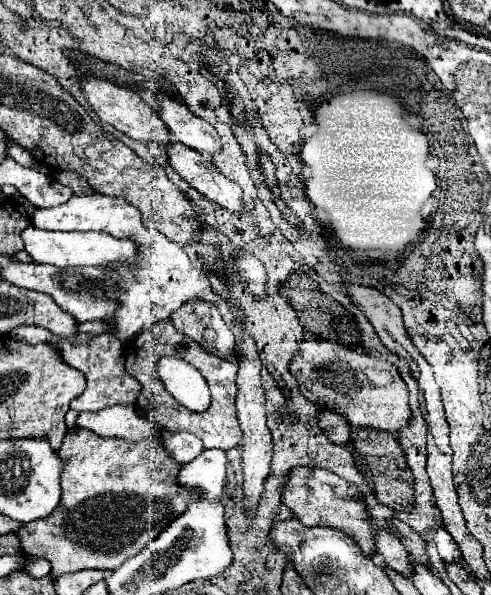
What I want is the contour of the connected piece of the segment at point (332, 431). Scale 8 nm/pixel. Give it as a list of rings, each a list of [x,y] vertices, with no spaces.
[[[323,410],[321,416],[321,428],[323,432],[327,434],[327,438],[335,444],[341,444],[341,446],[347,446],[351,442],[351,426],[349,422],[345,420],[345,416],[337,414],[337,412],[329,412],[329,410]]]

